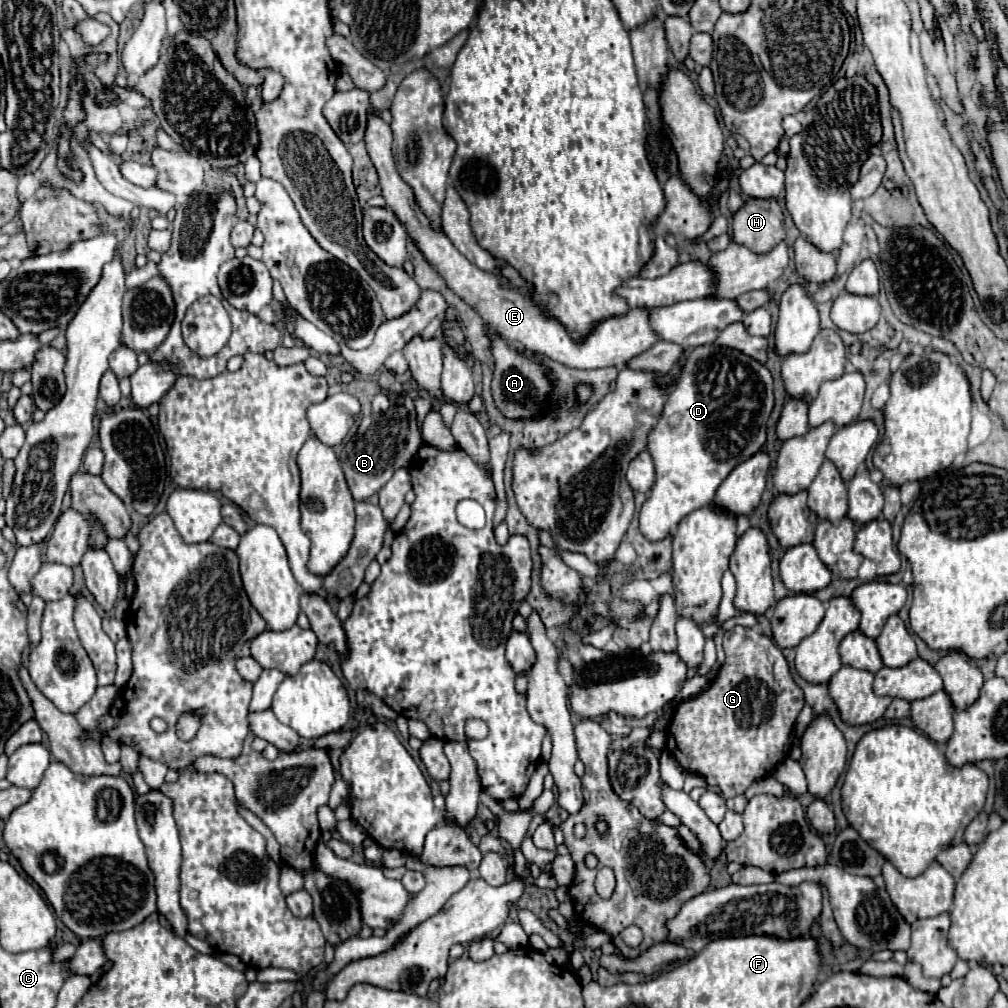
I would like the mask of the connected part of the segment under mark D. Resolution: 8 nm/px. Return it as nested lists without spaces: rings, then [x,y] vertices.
[[[714,343],[690,349],[686,363],[680,367],[680,373],[672,385],[660,421],[648,437],[648,451],[656,467],[656,483],[648,501],[640,509],[640,531],[646,539],[664,539],[682,517],[698,507],[708,505],[728,473],[762,449],[766,441],[766,421],[772,407],[774,383],[770,371],[762,363],[746,357],[746,353],[738,353],[738,349],[722,349]]]

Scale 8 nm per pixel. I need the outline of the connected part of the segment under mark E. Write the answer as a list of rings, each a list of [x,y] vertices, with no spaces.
[[[370,115],[368,117],[368,129],[366,129],[366,149],[368,155],[378,171],[380,177],[380,187],[382,187],[382,197],[386,199],[386,207],[390,207],[400,223],[406,227],[410,239],[416,243],[424,259],[430,263],[430,267],[444,279],[446,287],[456,293],[464,303],[468,303],[482,319],[488,323],[502,339],[510,343],[522,343],[526,349],[546,355],[552,361],[564,363],[574,369],[598,369],[598,367],[624,367],[630,359],[634,359],[638,353],[644,353],[650,349],[660,337],[652,331],[650,327],[650,311],[644,307],[634,307],[630,309],[624,317],[612,317],[596,325],[596,329],[586,337],[574,343],[566,329],[544,315],[544,311],[526,295],[522,295],[518,289],[502,287],[498,283],[498,277],[494,273],[486,273],[466,261],[462,253],[450,243],[450,239],[444,235],[442,229],[436,229],[432,221],[418,209],[418,203],[414,201],[414,191],[406,181],[402,181],[394,157],[392,157],[392,131],[390,125],[384,123],[380,117]]]

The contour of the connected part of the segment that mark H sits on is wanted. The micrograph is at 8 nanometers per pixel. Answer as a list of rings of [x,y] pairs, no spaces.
[[[746,199],[732,219],[734,241],[754,253],[768,253],[784,241],[784,215],[776,199]]]

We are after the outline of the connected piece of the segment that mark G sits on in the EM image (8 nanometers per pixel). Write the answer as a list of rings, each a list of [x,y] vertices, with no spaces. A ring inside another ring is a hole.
[[[736,625],[724,633],[722,647],[726,659],[718,677],[708,689],[682,701],[674,711],[674,719],[670,721],[666,733],[666,749],[676,757],[684,771],[702,775],[710,787],[718,787],[728,799],[744,793],[756,779],[770,775],[776,765],[788,757],[790,735],[804,705],[804,693],[790,677],[790,669],[780,647],[770,637],[760,633],[760,629]]]

